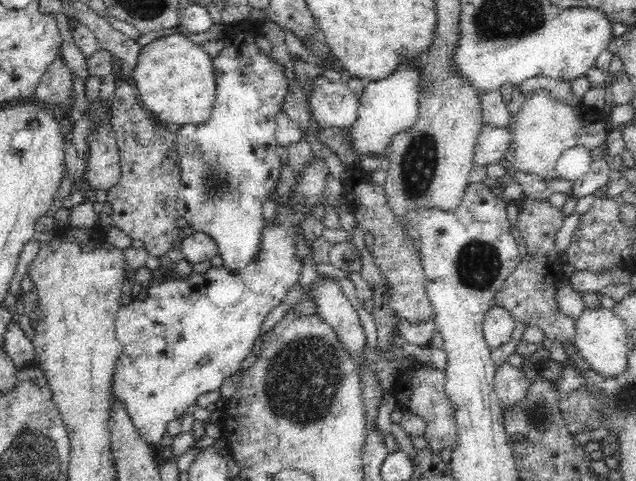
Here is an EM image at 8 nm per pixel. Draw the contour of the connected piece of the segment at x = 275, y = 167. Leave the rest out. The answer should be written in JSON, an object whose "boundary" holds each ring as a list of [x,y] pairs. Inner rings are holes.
{"boundary":[[[245,24],[223,30],[224,47],[212,60],[216,95],[210,119],[202,125],[180,126],[175,133],[181,167],[181,184],[177,191],[177,210],[187,225],[209,235],[217,243],[224,268],[232,274],[244,273],[259,254],[265,228],[263,203],[280,179],[282,164],[276,154],[276,115],[288,92],[284,65],[266,56],[256,44],[256,32]]]}

